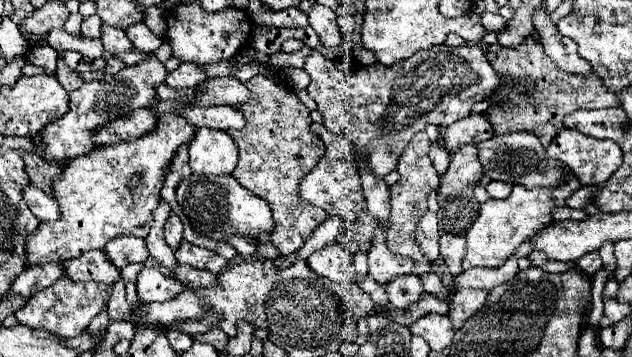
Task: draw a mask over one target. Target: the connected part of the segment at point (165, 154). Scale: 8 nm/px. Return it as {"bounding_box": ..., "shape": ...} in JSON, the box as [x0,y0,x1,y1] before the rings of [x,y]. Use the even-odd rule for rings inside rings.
{"bounding_box":[25,100,195,266],"shape":[[[173,100],[157,104],[157,128],[135,142],[119,142],[95,148],[91,154],[77,156],[65,164],[61,174],[53,178],[51,192],[59,204],[61,218],[55,222],[41,222],[39,228],[27,236],[25,256],[27,266],[41,266],[47,262],[63,262],[77,258],[87,250],[103,250],[105,244],[119,236],[145,238],[153,226],[151,212],[159,204],[159,190],[165,180],[165,166],[175,158],[177,148],[193,140],[195,128],[189,126],[175,110],[185,108]],[[141,172],[141,184],[129,190],[127,184],[133,174]]]}

